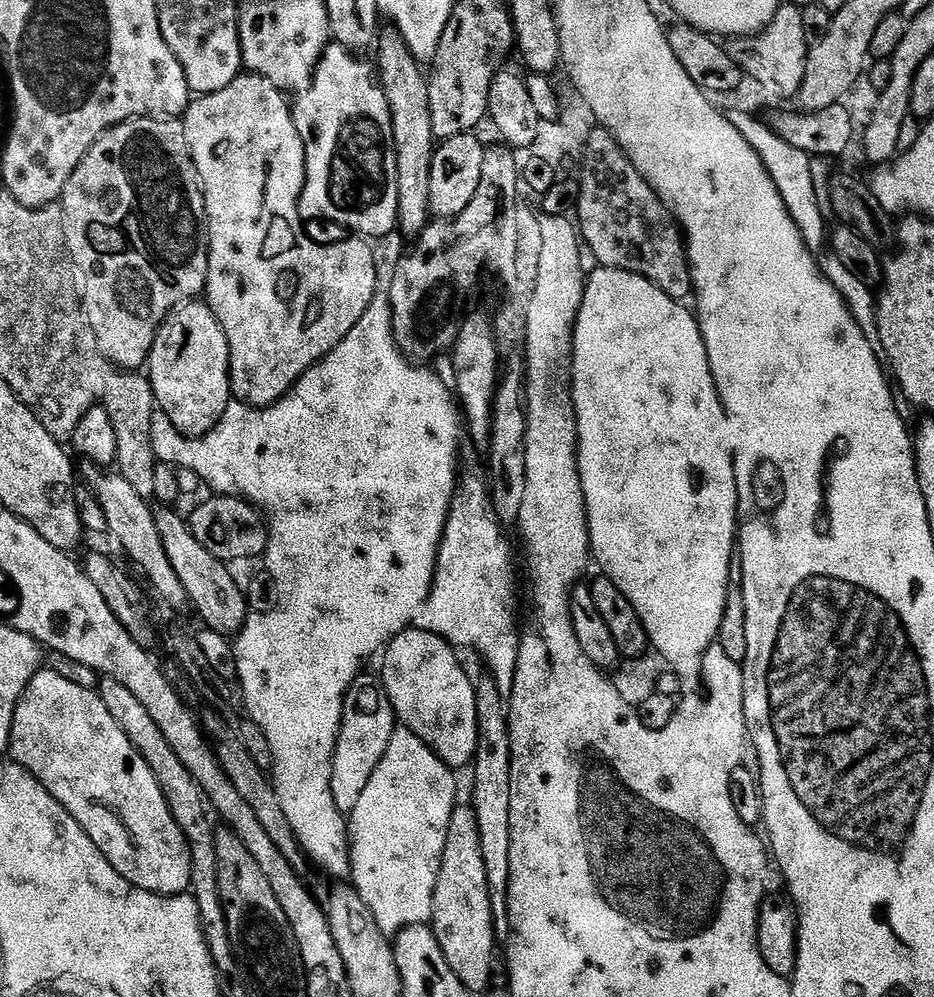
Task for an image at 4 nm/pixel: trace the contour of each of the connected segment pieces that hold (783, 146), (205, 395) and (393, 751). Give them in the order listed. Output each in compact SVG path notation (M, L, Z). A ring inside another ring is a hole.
M740 108L727 109L728 121L750 142L750 146L762 158L774 186L778 186L778 194L782 194L782 202L786 202L786 210L790 218L798 226L802 238L806 242L808 249L814 254L820 254L826 248L826 232L824 236L824 212L820 209L820 200L816 197L816 180L812 177L813 157L807 156L798 146L790 146L773 130L771 123L759 120L756 116L751 116L748 112L743 112Z
M184 302L160 325L160 333L154 338L152 353L148 355L146 376L152 386L152 395L159 411L170 418L173 426L184 436L199 438L205 436L222 418L233 399L232 383L228 373L228 343L218 318L204 302Z
M396 727L392 731L390 746L386 746L386 754L382 754L382 762L374 766L374 774L370 774L370 782L366 782L366 790L362 790L362 798L352 807L348 820L348 847L352 858L351 883L354 885L362 902L374 914L374 922L378 922L385 936L392 938L396 933L415 924L428 924L432 918L432 899L435 888L432 876L439 876L436 871L436 860L442 862L440 848L446 850L447 838L444 836L444 824L436 824L440 816L448 816L448 808L454 810L458 802L452 799L452 781L458 778L457 773L443 764L410 729ZM420 816L432 816L428 824L420 820Z

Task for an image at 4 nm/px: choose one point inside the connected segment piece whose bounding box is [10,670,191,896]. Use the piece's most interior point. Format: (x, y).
(62, 733)

